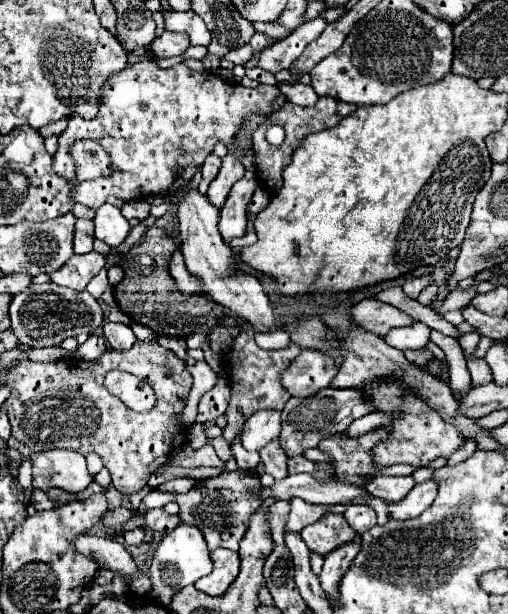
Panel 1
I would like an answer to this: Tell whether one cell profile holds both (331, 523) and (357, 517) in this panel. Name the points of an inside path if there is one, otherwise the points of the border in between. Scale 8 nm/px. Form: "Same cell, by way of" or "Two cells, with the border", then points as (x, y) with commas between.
Two cells, with the border (343, 515), (344, 519), (348, 522), (348, 525), (357, 533), (357, 536), (359, 538)

